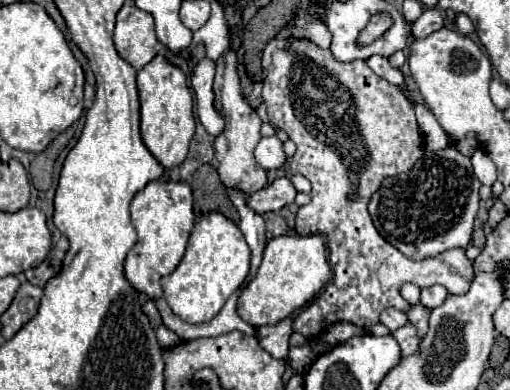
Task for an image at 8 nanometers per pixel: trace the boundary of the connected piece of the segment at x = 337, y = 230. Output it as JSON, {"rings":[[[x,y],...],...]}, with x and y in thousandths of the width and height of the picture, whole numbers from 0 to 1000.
{"rings":[[[567,95],[535,100],[524,110],[516,126],[516,187],[516,259],[527,310],[555,331],[582,372],[575,423],[567,418],[571,444],[590,444],[614,474],[610,515],[582,541],[578,587],[586,603],[637,603],[645,679],[653,690],[653,715],[641,726],[629,756],[575,813],[575,854],[567,885],[578,890],[614,874],[618,859],[629,859],[657,823],[684,823],[724,844],[727,833],[743,828],[743,808],[759,787],[775,787],[796,803],[806,782],[788,774],[782,741],[798,721],[822,731],[825,741],[869,731],[880,751],[916,751],[927,715],[927,669],[912,659],[908,638],[880,638],[829,669],[798,664],[782,638],[775,638],[743,603],[720,541],[727,500],[743,485],[747,464],[778,444],[806,438],[806,428],[833,392],[825,331],[806,279],[806,254],[782,233],[782,223],[735,192],[716,156],[696,151],[688,162],[673,162],[661,156],[645,126],[629,126],[606,105],[578,105]]]}

